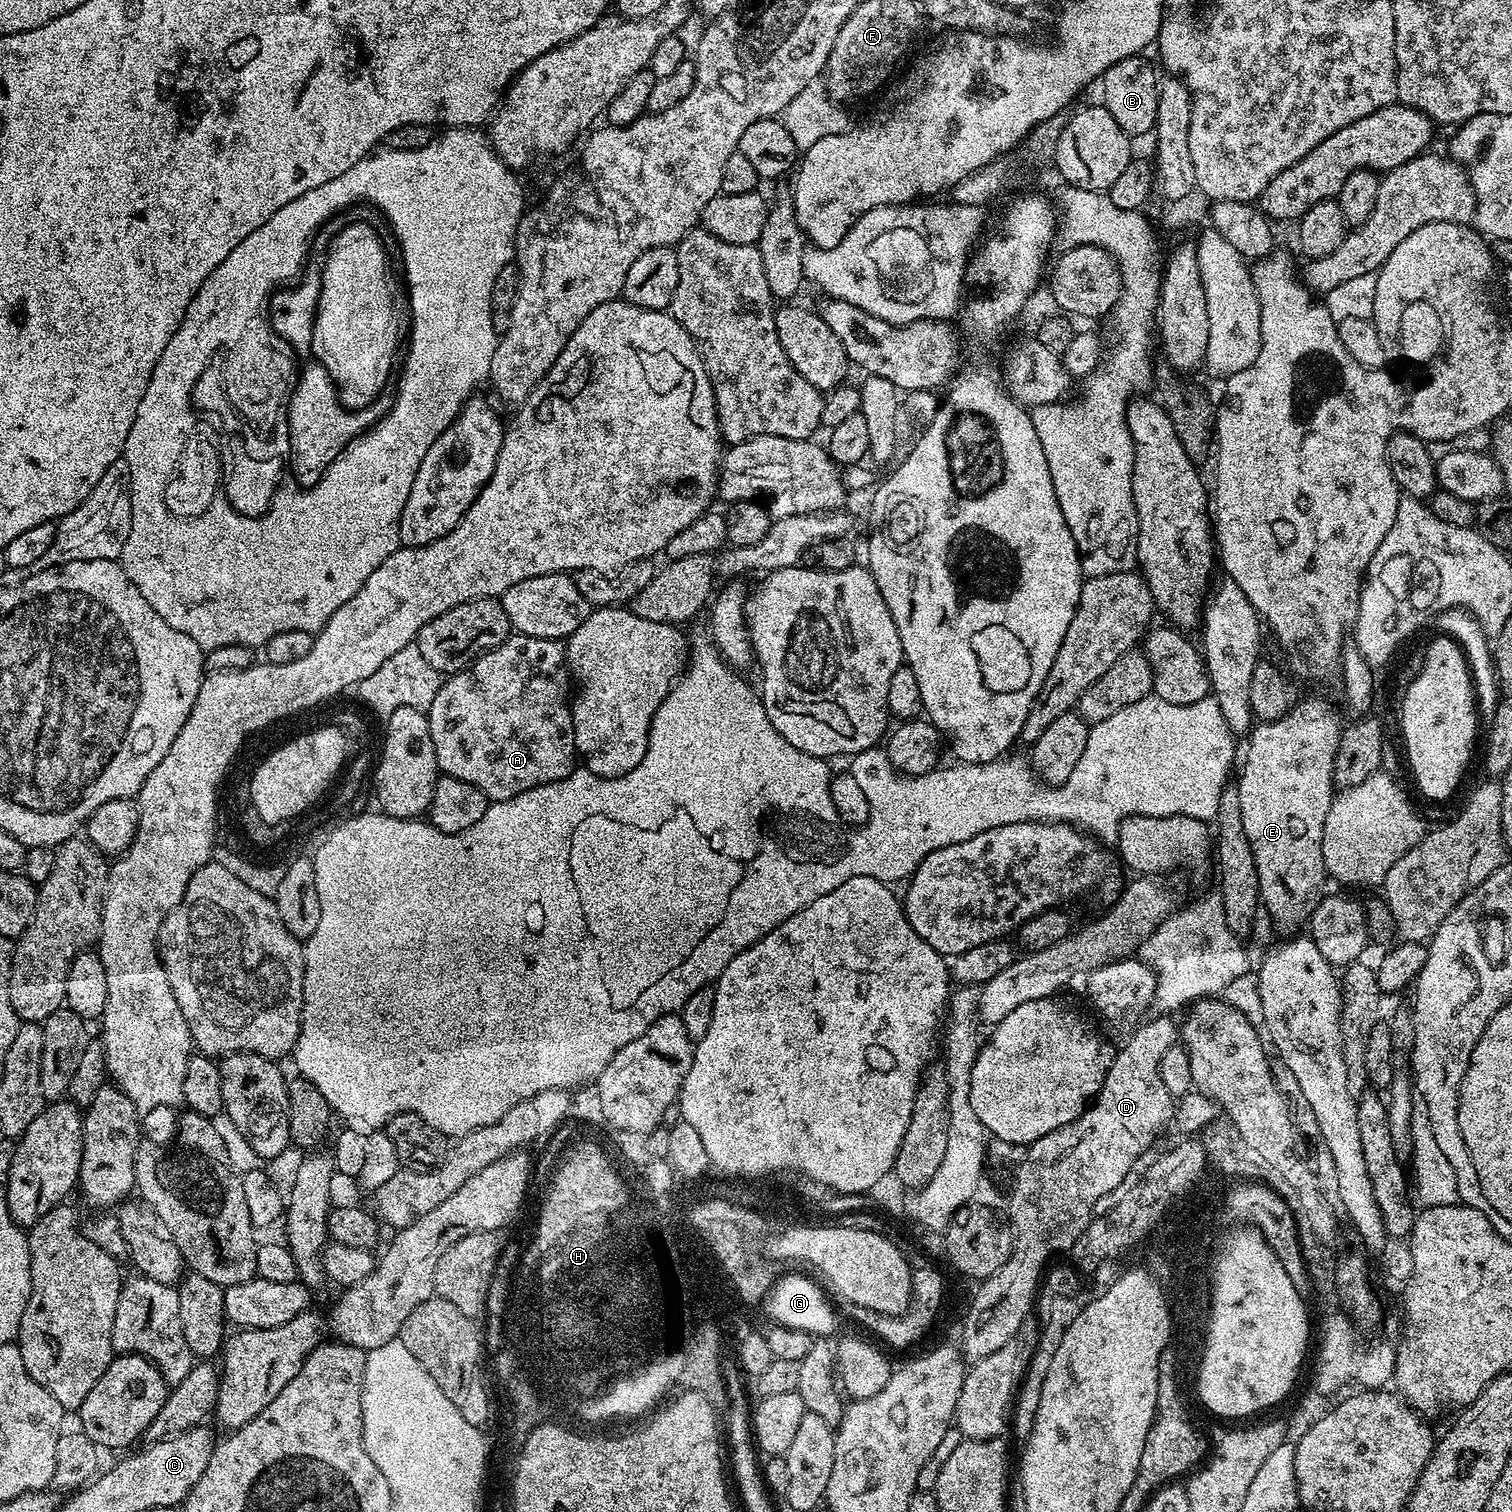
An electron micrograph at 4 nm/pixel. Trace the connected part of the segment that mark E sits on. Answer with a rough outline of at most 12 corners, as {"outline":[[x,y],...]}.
{"outline":[[1339,714],[1257,723],[1235,781],[1263,911],[1307,925]]}

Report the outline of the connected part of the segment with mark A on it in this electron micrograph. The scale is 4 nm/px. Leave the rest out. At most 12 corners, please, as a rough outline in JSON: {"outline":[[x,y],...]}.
{"outline":[[509,635],[443,681],[437,769],[489,802],[577,767],[568,653]]}

